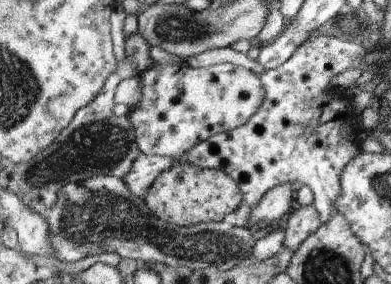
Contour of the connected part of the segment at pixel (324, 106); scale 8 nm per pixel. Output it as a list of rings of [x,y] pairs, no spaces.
[[[327,35],[309,37],[294,53],[293,56],[275,70],[261,68],[258,60],[249,58],[231,47],[209,49],[201,54],[188,57],[186,63],[195,69],[210,67],[221,63],[233,63],[258,73],[266,89],[264,103],[258,112],[243,126],[233,131],[217,133],[209,139],[198,142],[184,156],[186,162],[198,166],[200,169],[221,169],[229,176],[234,177],[242,187],[243,202],[250,208],[257,207],[263,200],[266,192],[281,183],[301,182],[312,188],[314,207],[318,212],[322,224],[329,223],[335,214],[335,202],[342,194],[341,180],[344,169],[350,160],[357,156],[360,144],[357,144],[357,128],[362,125],[362,116],[358,117],[351,108],[351,100],[344,96],[344,92],[333,89],[330,84],[335,75],[347,68],[367,69],[367,64],[361,61],[366,48],[361,41],[343,37]]]

